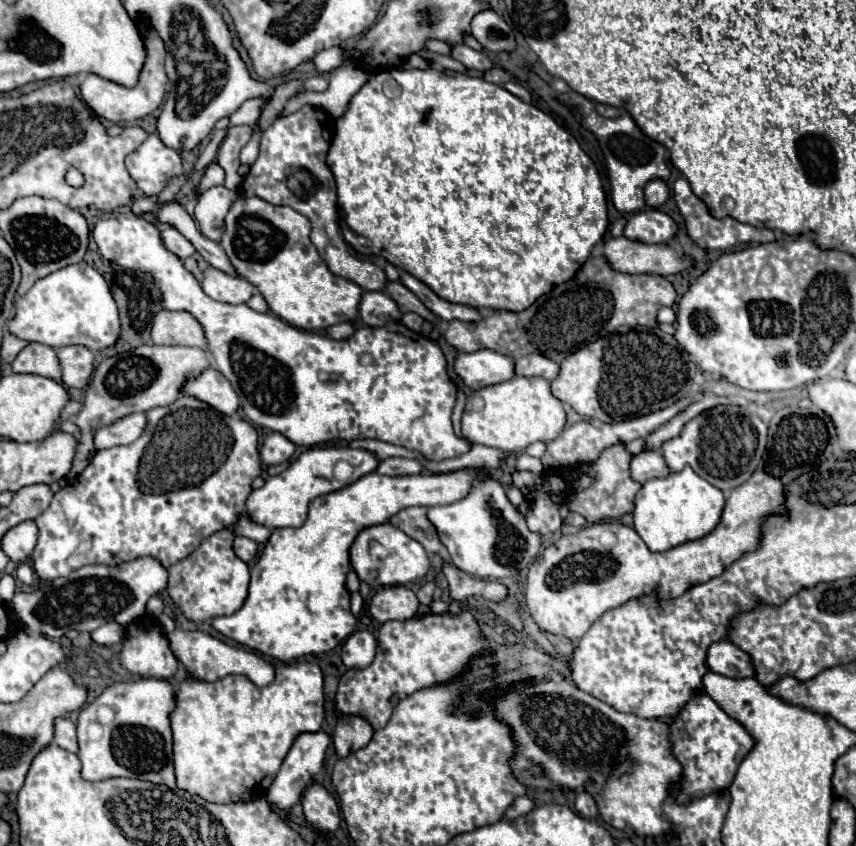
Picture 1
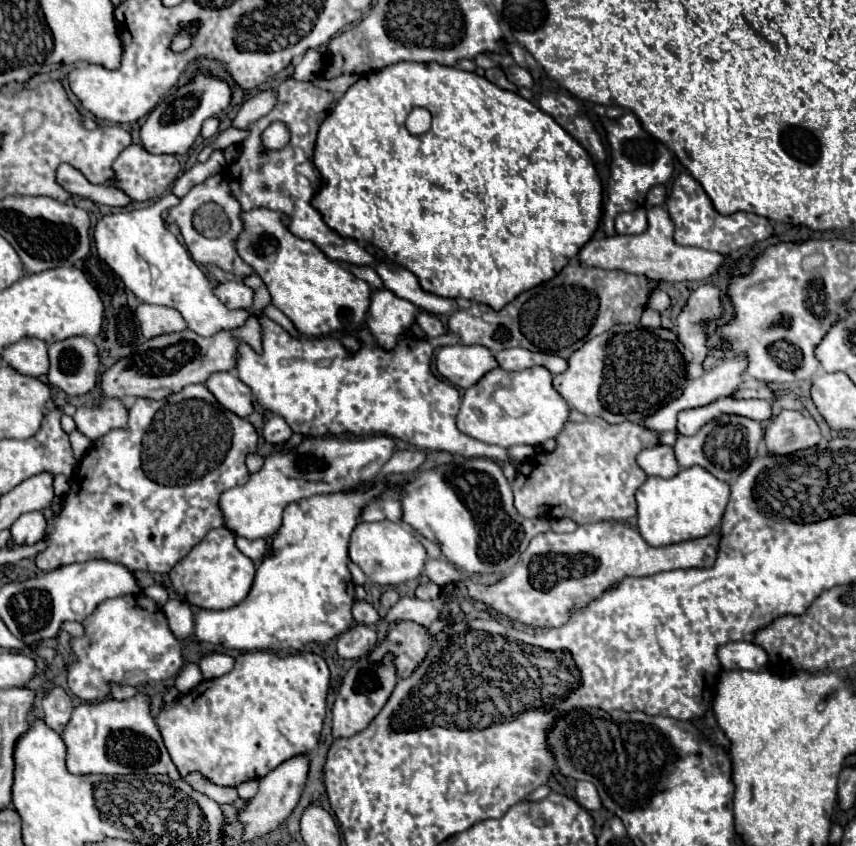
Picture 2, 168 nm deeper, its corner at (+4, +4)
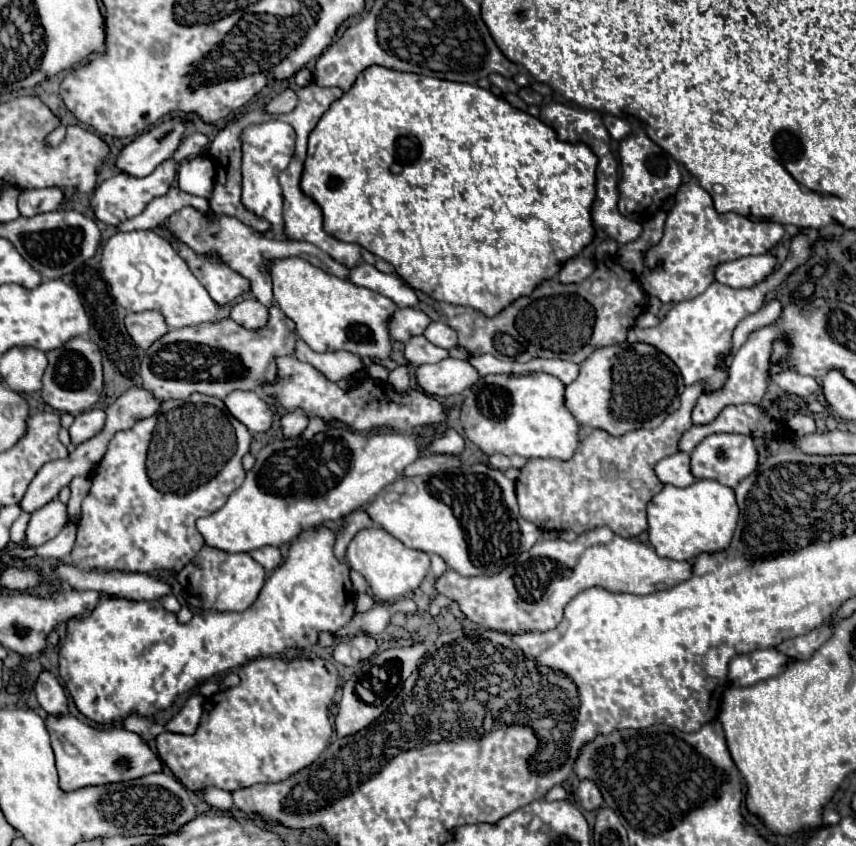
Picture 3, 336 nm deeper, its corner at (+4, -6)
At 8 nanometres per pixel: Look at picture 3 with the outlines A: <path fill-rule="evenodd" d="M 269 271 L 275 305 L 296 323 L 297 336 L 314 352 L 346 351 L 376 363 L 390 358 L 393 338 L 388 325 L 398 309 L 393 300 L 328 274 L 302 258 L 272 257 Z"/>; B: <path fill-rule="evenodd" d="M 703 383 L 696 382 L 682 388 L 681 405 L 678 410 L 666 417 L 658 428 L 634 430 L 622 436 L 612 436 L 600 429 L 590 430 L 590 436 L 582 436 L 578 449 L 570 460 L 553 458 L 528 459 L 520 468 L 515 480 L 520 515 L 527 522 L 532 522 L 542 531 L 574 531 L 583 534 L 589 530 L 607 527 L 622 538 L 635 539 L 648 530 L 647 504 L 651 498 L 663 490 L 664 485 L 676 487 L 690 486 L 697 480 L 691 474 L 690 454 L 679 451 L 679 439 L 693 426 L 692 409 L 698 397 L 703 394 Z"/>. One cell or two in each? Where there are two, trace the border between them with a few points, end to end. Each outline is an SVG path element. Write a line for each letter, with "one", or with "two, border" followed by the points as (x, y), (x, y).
A: one
B: two, border (678, 452), (666, 455), (653, 468), (655, 475), (665, 484)

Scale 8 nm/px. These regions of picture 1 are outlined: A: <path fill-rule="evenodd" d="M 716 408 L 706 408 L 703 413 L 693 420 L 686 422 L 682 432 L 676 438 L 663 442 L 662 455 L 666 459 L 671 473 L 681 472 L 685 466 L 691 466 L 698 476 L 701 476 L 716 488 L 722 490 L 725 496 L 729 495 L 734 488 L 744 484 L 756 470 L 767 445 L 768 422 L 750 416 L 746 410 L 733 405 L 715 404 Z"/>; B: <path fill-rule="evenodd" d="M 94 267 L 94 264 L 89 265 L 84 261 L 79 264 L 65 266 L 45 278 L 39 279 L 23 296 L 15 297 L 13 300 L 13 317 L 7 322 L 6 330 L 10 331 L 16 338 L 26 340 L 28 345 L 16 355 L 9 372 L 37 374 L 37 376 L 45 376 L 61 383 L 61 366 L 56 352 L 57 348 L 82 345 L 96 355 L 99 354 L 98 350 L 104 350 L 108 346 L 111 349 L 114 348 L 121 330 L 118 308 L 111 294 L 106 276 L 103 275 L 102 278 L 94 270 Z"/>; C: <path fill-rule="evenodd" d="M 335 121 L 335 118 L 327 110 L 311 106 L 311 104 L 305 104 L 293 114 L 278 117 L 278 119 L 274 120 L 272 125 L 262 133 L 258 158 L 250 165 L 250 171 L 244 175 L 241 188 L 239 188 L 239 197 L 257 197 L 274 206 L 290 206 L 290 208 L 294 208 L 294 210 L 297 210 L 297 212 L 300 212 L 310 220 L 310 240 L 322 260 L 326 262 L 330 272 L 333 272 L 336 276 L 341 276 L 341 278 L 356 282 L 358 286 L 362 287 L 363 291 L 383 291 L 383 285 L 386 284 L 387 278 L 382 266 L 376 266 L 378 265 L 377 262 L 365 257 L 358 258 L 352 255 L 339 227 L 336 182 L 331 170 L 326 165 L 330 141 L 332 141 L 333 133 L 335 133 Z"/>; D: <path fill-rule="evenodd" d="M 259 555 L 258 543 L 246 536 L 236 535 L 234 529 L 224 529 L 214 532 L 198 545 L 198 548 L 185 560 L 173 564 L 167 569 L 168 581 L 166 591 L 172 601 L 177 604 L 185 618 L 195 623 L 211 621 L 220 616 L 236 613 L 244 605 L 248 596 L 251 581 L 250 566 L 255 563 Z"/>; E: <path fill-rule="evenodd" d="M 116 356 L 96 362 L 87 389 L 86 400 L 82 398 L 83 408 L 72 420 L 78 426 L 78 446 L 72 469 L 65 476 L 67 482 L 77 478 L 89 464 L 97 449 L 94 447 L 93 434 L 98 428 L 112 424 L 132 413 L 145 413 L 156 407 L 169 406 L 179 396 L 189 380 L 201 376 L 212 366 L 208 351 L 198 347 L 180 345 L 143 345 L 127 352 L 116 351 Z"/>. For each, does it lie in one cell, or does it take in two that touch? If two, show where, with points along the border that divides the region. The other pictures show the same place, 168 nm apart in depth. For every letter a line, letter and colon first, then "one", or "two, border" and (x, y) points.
A: one
B: two, border (28, 343), (38, 341), (55, 349)
C: one
D: two, border (237, 535), (233, 540), (232, 547), (240, 558), (250, 564)
E: one

